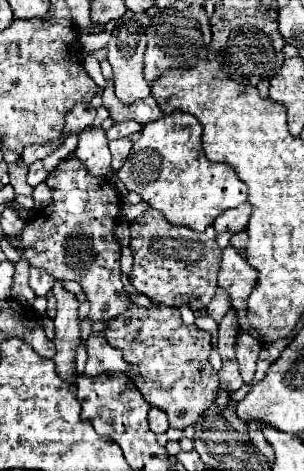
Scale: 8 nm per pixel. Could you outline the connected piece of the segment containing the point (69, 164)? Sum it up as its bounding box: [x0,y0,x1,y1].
[20,157,132,321]

